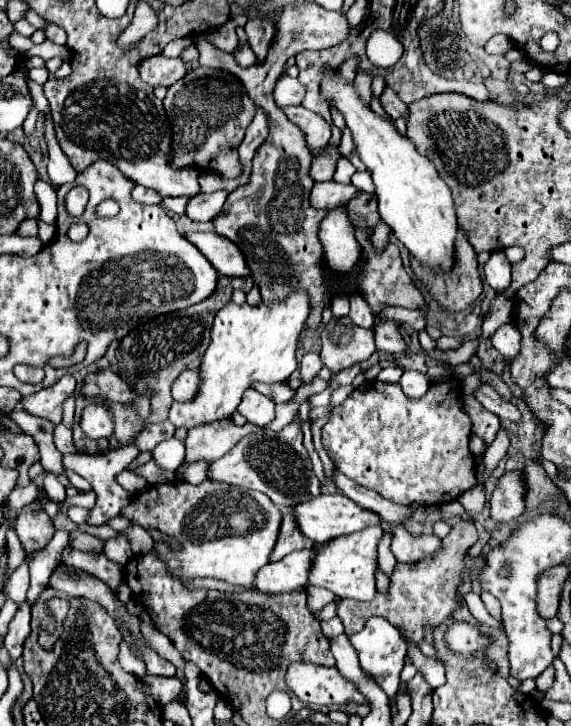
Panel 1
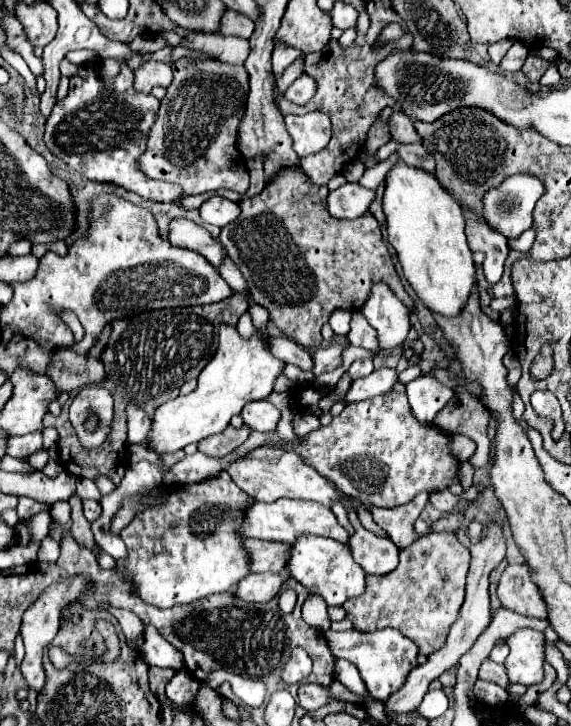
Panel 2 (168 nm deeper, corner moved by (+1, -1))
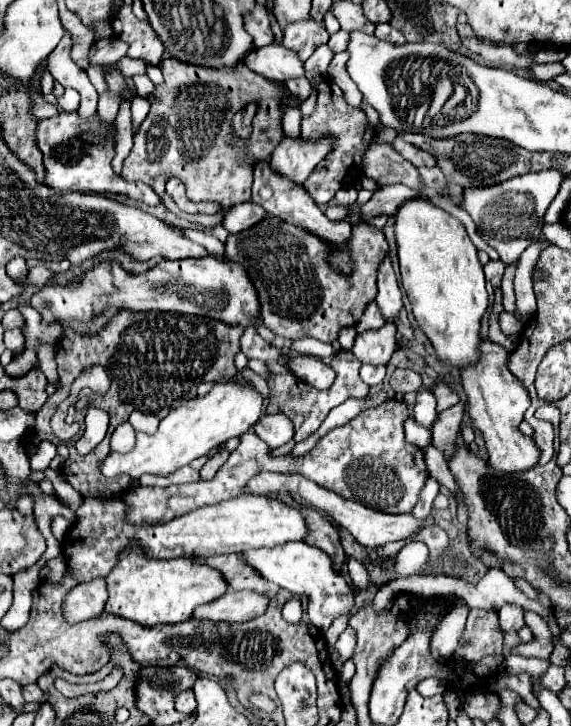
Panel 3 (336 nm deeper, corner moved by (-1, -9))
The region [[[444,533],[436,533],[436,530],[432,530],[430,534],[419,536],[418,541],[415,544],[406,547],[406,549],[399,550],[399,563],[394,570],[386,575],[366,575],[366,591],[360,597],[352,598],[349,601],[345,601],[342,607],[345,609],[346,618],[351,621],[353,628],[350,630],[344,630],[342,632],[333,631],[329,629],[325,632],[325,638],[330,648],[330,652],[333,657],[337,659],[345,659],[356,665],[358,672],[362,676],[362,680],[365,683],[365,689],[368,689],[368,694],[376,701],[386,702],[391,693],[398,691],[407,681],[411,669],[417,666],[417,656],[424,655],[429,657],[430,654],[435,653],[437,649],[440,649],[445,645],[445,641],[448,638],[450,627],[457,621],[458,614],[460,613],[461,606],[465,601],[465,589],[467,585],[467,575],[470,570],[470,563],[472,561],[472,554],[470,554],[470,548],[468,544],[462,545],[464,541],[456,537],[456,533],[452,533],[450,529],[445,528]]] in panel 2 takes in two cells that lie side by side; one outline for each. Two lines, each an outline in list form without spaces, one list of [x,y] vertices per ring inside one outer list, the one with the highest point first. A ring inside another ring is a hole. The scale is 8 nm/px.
[[[445,528],[444,533],[436,533],[419,536],[415,544],[399,550],[399,563],[394,570],[386,575],[366,575],[366,591],[360,597],[345,601],[342,607],[345,609],[346,618],[351,621],[353,628],[360,631],[375,631],[382,628],[394,628],[419,649],[419,654],[429,657],[445,645],[450,627],[457,621],[461,606],[465,601],[465,589],[467,575],[470,570],[472,554],[468,544],[456,537],[450,529]]]
[[[330,628],[325,632],[325,638],[333,657],[345,659],[356,665],[365,683],[365,689],[368,689],[369,696],[376,701],[386,702],[391,693],[403,687],[411,669],[417,666],[417,645],[394,628],[366,632],[356,628],[337,632]]]

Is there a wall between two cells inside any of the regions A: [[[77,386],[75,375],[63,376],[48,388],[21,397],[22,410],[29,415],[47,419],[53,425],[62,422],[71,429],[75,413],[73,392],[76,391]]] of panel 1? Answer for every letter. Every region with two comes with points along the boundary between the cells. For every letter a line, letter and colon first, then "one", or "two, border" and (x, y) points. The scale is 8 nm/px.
A: two, border (72, 395), (69, 395), (63, 401), (62, 421)

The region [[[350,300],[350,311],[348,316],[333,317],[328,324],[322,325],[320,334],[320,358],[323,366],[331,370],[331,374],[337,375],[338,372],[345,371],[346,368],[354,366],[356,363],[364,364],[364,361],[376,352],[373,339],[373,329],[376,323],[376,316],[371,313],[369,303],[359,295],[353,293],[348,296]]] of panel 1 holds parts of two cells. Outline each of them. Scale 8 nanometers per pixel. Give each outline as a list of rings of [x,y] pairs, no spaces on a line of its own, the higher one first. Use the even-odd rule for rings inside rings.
[[[353,293],[352,296],[348,297],[350,300],[348,318],[351,319],[352,324],[358,326],[358,328],[374,329],[376,316],[371,313],[369,303],[366,303],[365,299],[359,293]]]
[[[348,316],[333,317],[321,328],[320,358],[333,376],[356,363],[364,364],[376,352],[373,329],[358,328]]]

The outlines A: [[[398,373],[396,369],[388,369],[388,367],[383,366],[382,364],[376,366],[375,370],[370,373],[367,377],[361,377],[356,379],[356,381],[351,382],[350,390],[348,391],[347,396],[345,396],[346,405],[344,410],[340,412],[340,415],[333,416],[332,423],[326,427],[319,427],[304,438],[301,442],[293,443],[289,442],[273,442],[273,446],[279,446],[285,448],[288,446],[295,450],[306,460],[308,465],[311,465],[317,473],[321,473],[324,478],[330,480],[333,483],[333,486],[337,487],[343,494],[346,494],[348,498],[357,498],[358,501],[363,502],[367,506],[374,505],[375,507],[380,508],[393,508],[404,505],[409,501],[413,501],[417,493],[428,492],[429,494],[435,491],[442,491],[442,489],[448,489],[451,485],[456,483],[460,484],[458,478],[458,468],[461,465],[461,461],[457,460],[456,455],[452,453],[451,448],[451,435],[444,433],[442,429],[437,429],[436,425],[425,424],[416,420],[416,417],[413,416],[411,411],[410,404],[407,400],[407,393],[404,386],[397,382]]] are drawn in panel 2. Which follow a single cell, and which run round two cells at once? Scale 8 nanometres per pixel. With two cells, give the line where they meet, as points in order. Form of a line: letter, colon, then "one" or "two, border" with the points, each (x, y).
A: two, border (397, 382), (383, 393), (346, 404)

